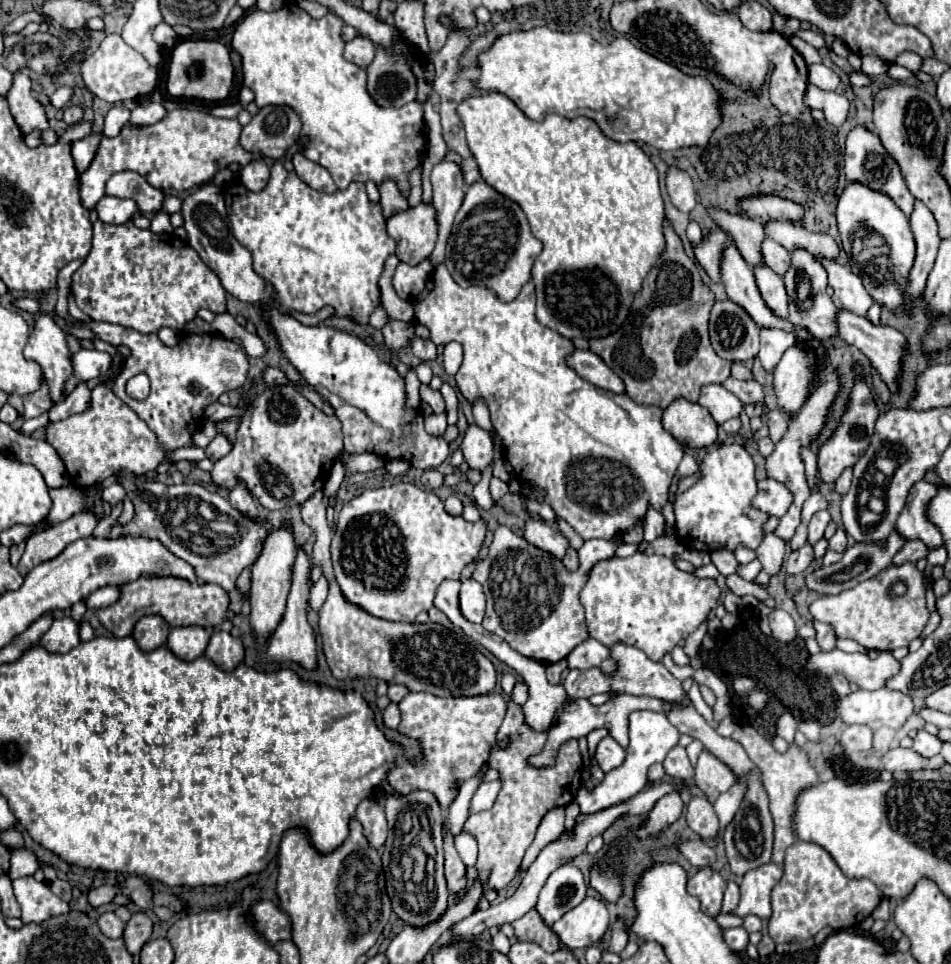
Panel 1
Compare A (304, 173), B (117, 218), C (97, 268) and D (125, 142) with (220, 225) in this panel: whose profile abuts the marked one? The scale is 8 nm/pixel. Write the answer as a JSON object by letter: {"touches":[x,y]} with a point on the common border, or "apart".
{"A":"apart","B":"apart","C":{"touches":[207,265]},"D":{"touches":[201,185]}}

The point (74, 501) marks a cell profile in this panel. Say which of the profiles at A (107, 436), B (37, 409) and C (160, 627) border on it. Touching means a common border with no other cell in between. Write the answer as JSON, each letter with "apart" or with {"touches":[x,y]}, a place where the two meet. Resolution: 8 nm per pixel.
{"A":{"touches":[78,487]},"B":"apart","C":"apart"}

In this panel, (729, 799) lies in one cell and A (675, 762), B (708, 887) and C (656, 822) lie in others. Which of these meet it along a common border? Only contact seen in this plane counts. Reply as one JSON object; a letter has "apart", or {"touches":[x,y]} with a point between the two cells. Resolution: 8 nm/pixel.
{"A":"apart","B":"apart","C":"apart"}

